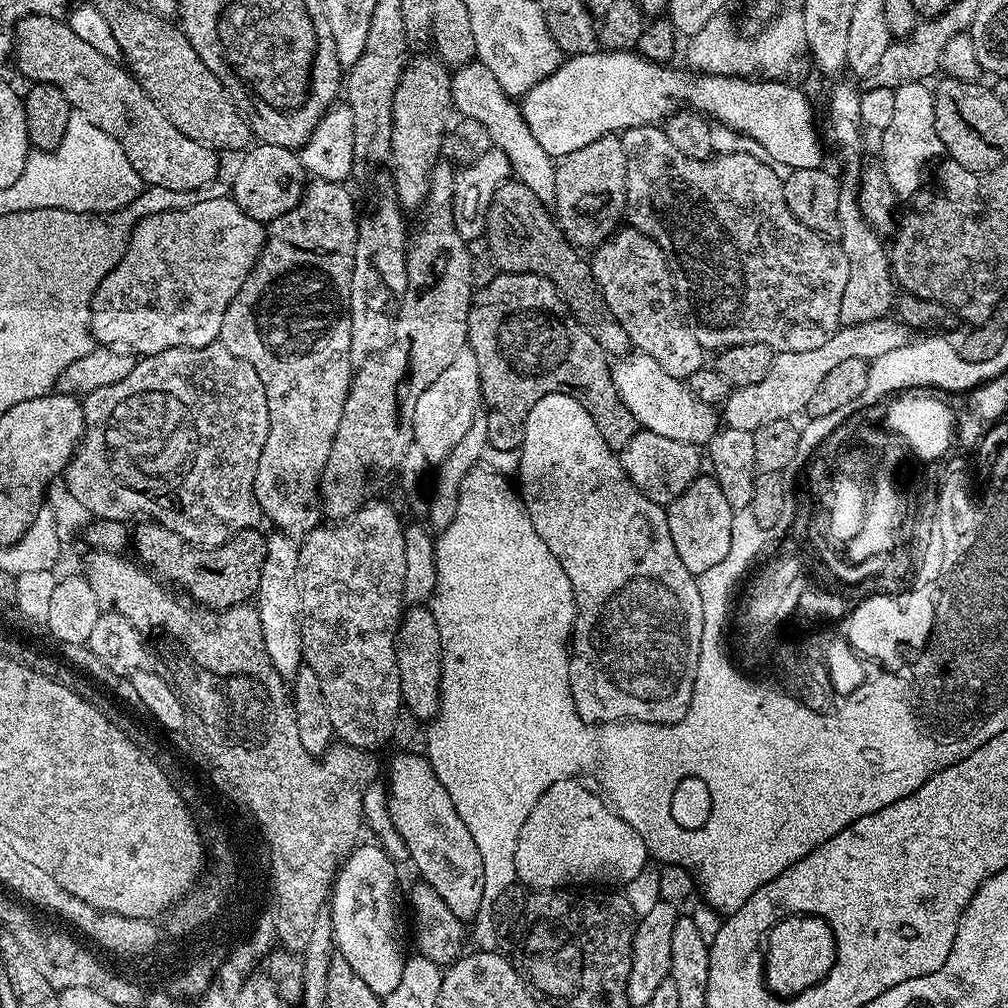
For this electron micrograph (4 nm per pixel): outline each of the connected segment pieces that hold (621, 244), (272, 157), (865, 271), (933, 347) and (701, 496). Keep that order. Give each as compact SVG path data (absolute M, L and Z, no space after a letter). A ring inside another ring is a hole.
M624 226L601 239L592 254L590 263L596 284L606 306L610 306L610 314L626 330L632 348L650 354L666 374L682 381L687 381L694 370L705 367L706 350L678 311L672 272L656 241L637 228Z
M257 143L249 147L240 158L230 196L250 218L261 222L277 220L282 214L295 208L296 203L303 198L306 173L299 155L293 149Z
M848 190L841 191L838 214L840 215L838 243L844 249L846 262L850 264L850 276L846 278L846 290L842 293L841 325L885 319L894 308L894 291L892 292L894 277L889 249L885 241L884 244L880 241L883 239L864 216L855 191L853 193Z
M922 338L913 339L906 346L899 348L898 350L890 350L887 354L882 354L882 358L871 361L868 366L868 377L866 378L866 390L862 390L864 393L864 400L870 400L872 403L878 403L883 401L888 395L887 392L892 392L891 394L900 394L908 388L916 387L930 387L930 388L943 388L944 380L946 380L946 386L950 386L950 382L966 382L970 374L974 374L974 370L982 370L984 368L984 381L989 380L989 373L998 373L1001 371L1002 364L1001 361L995 360L994 362L989 362L989 364L979 364L978 366L973 366L972 364L960 364L960 359L957 356L952 356L952 352L948 348L948 344L942 342L926 342Z
M710 474L697 476L695 482L670 504L666 511L674 550L691 574L700 575L725 558L732 539L735 509L727 502L714 476Z

